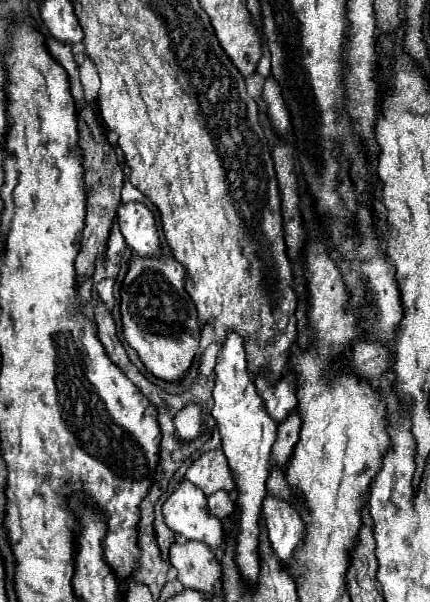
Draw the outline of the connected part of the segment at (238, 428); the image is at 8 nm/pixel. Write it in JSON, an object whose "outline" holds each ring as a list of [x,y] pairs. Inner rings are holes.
{"outline":[[[235,331],[227,333],[223,343],[217,367],[215,367],[215,389],[213,389],[213,417],[219,423],[219,433],[223,439],[223,453],[229,461],[229,467],[235,475],[235,489],[239,493],[237,507],[241,511],[239,517],[239,535],[237,535],[237,563],[243,573],[243,579],[255,583],[259,573],[259,527],[257,519],[261,515],[261,503],[265,499],[265,479],[271,471],[271,449],[277,441],[277,421],[267,413],[265,401],[259,395],[253,375],[247,369],[247,355],[243,347],[241,335]]]}

